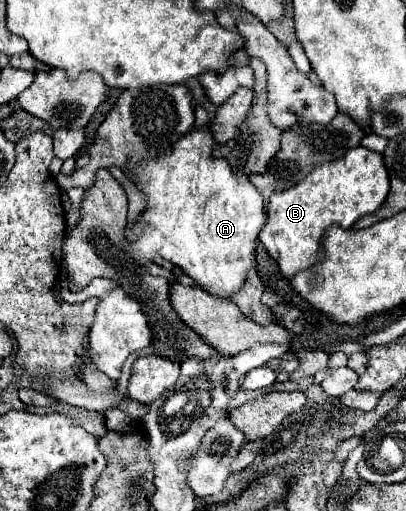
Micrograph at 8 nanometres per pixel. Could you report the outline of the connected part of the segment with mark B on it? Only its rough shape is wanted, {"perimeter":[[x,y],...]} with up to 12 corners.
{"perimeter":[[357,146],[271,194],[259,240],[285,278],[389,194]]}

